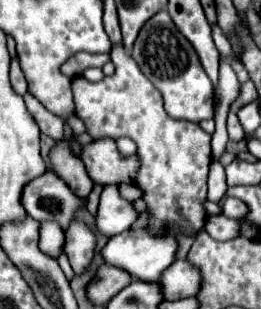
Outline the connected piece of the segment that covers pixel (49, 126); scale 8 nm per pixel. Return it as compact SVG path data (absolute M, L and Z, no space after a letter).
M30 91L24 93L24 103L26 103L26 109L30 111L30 115L36 119L40 131L46 133L48 137L60 141L60 139L62 139L62 125L64 125L64 119L58 117L58 115L48 113L48 109L42 107L42 103L40 103L36 97L32 97Z

